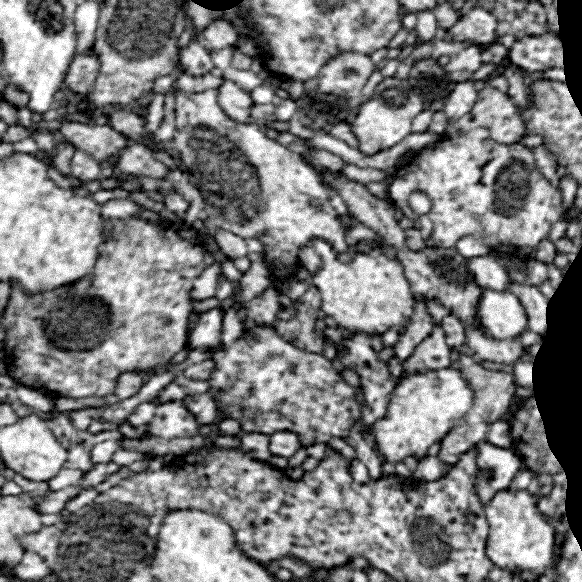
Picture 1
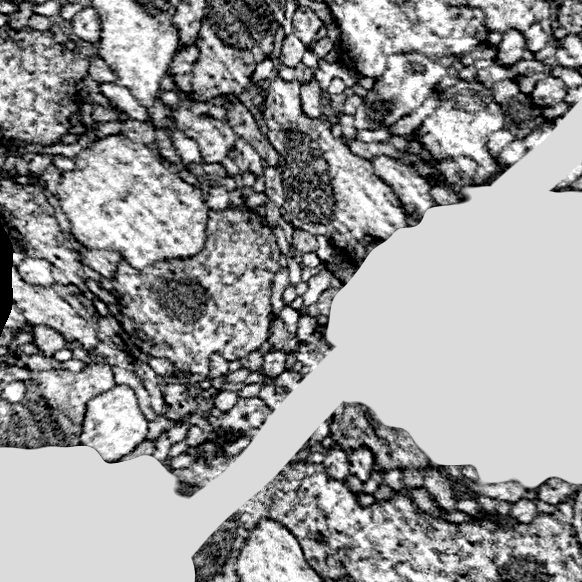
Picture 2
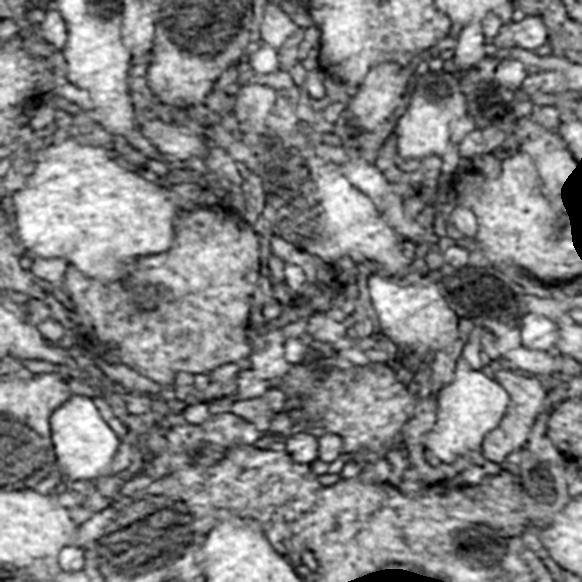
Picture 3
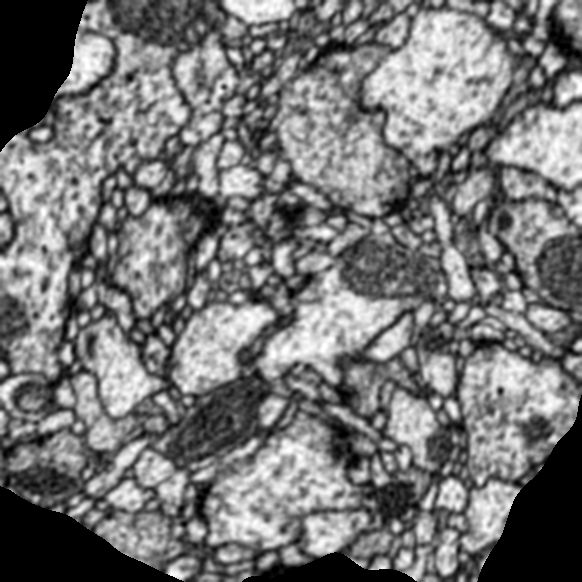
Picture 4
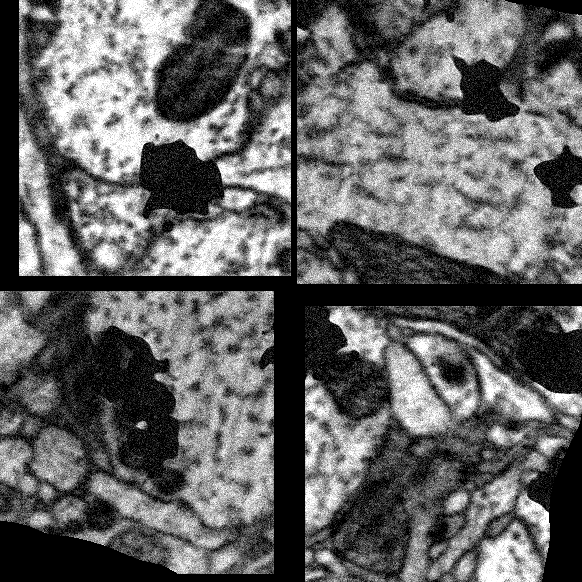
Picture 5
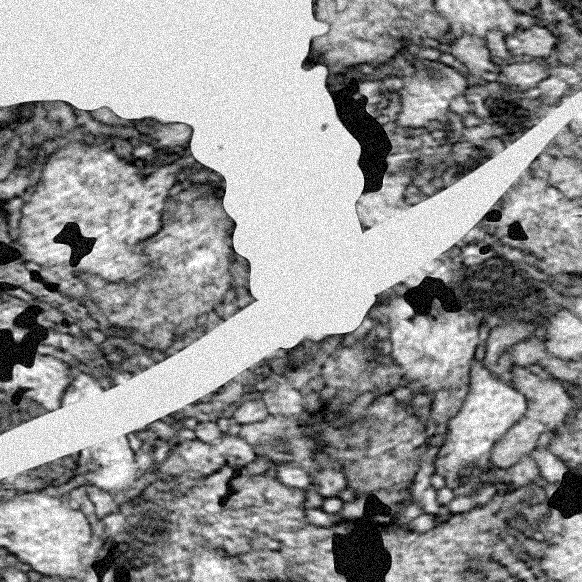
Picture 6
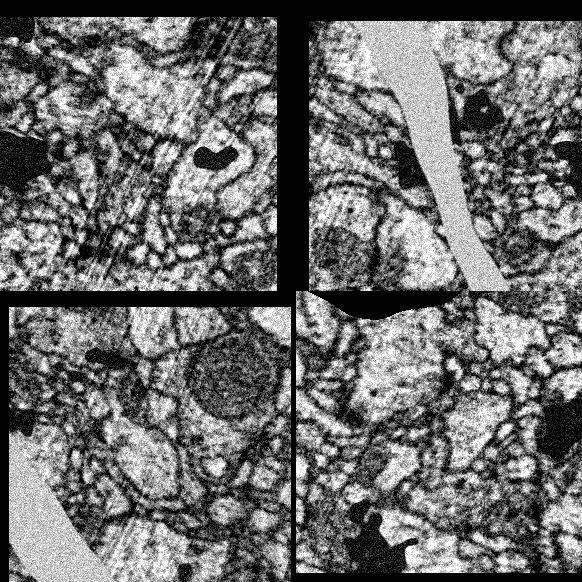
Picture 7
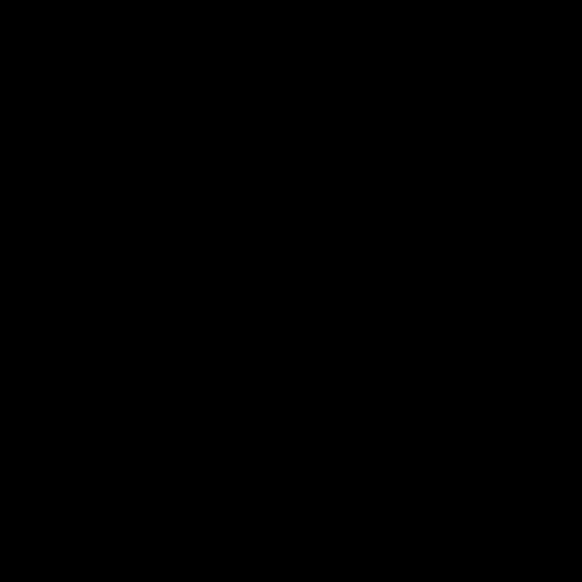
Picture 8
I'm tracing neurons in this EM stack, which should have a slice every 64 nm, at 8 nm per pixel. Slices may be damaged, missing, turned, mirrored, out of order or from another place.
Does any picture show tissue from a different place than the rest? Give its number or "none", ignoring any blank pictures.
5

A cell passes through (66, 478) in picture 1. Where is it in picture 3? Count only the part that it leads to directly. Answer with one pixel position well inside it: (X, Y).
(125, 457)

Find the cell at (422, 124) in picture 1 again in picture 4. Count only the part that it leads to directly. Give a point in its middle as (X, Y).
(404, 458)

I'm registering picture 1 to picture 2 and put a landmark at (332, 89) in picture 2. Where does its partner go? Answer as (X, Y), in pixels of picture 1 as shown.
(257, 100)

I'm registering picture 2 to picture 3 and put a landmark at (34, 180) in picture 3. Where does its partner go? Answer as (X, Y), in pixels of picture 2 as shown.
(77, 176)

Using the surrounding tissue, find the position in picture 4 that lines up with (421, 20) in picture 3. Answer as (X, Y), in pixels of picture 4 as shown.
(491, 458)

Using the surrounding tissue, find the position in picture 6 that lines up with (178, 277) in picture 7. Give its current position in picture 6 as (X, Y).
(452, 534)

